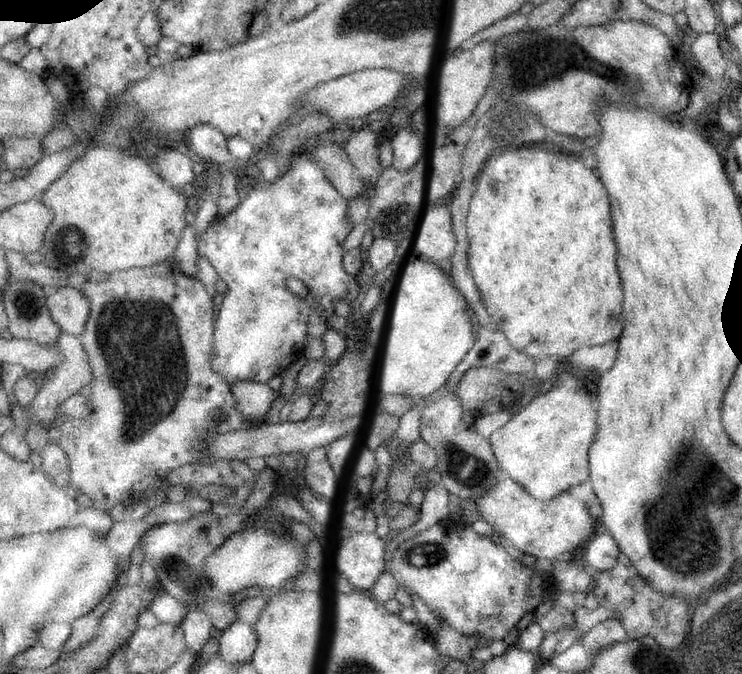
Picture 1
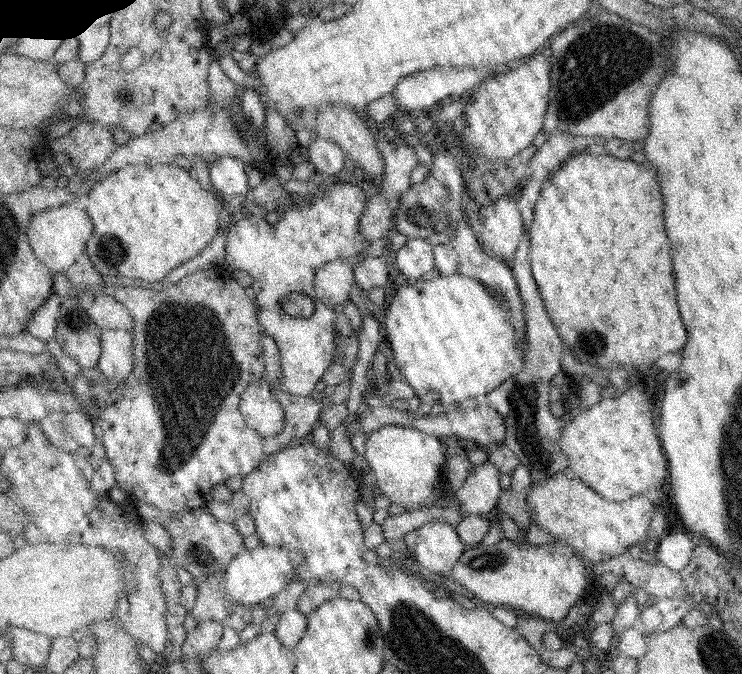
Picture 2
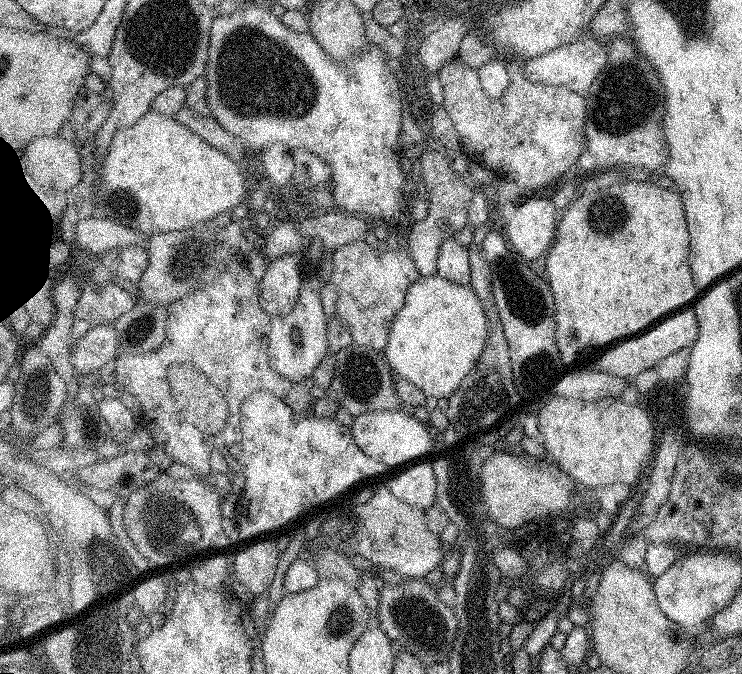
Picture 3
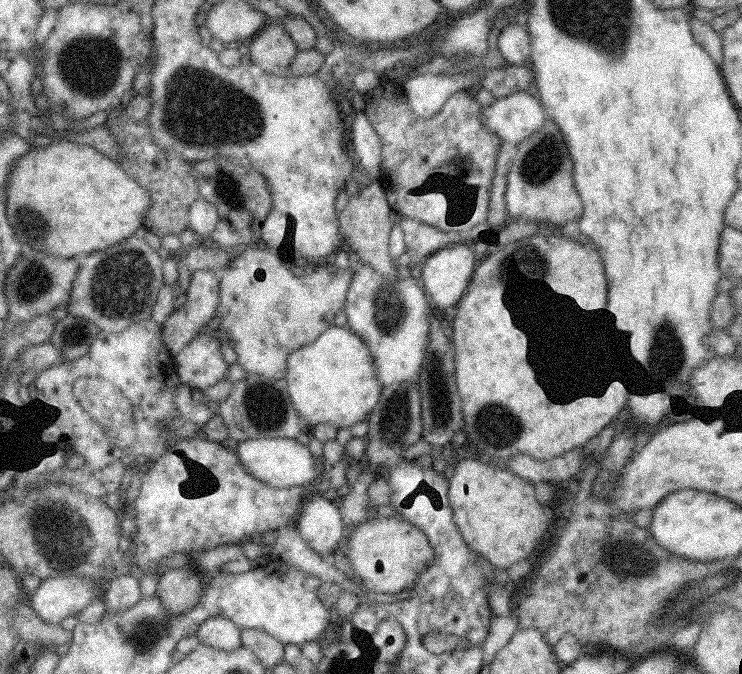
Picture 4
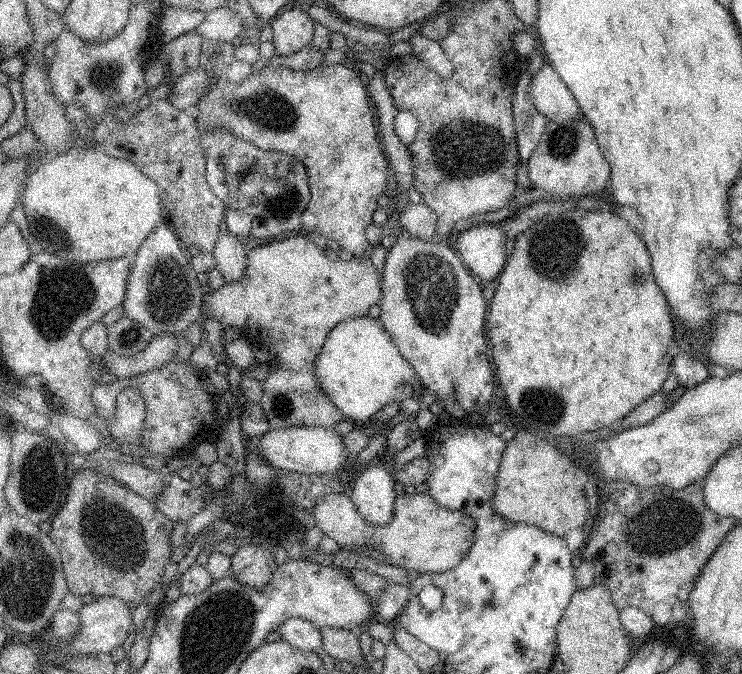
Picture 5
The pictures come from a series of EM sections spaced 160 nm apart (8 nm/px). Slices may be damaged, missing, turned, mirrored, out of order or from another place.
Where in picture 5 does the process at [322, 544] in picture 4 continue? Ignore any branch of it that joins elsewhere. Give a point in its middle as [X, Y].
[374, 493]

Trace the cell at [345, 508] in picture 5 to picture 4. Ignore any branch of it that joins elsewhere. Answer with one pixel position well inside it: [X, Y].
[291, 546]

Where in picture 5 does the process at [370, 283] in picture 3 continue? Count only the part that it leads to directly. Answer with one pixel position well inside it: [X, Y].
[292, 296]

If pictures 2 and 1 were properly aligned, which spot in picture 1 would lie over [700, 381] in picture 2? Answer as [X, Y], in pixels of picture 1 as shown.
[630, 387]

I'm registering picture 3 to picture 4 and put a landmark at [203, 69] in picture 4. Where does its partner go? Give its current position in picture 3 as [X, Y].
[268, 35]

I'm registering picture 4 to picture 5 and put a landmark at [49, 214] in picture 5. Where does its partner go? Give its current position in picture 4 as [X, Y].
[17, 200]

